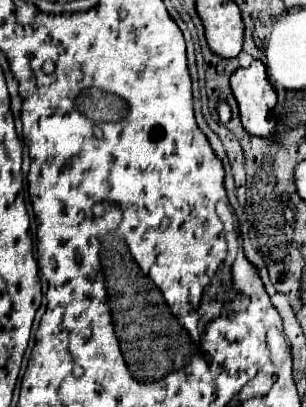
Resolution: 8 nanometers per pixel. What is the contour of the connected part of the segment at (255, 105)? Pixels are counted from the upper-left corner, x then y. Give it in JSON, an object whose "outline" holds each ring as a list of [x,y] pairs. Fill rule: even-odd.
{"outline":[[[253,60],[251,66],[239,68],[231,76],[231,90],[241,110],[243,128],[255,136],[271,136],[275,130],[271,112],[277,104],[277,94],[267,78],[265,64]]]}

